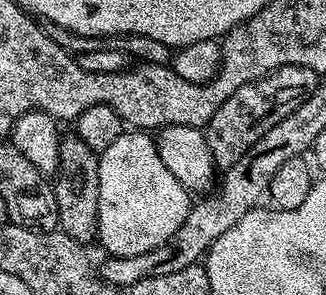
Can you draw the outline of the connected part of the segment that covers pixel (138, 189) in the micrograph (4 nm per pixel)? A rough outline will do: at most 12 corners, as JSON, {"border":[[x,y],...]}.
{"border":[[155,139],[99,153],[98,244],[146,254],[186,222]]}

